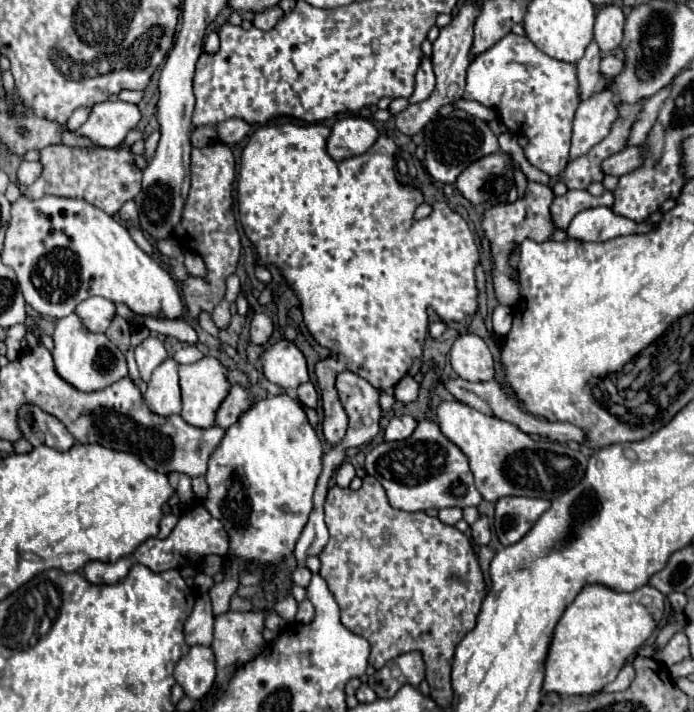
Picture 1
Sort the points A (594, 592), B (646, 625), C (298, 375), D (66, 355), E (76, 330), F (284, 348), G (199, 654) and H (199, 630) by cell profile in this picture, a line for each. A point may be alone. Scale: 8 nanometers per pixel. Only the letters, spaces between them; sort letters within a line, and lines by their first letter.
A B
C F
D E
G
H

